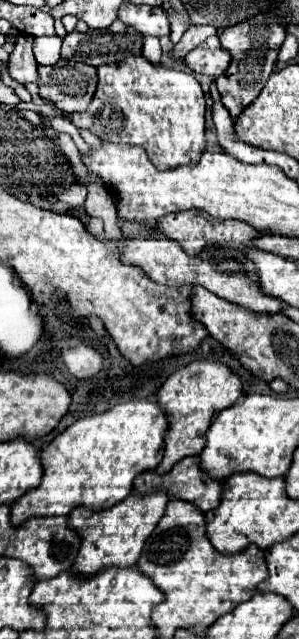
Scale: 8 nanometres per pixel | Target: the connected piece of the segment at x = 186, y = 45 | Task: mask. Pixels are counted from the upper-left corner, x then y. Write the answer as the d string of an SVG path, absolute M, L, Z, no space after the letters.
M190 26L184 32L182 40L172 48L172 54L176 58L184 58L192 48L196 48L198 44L202 44L202 40L206 40L206 38L210 38L214 34L218 34L218 30L214 26Z

